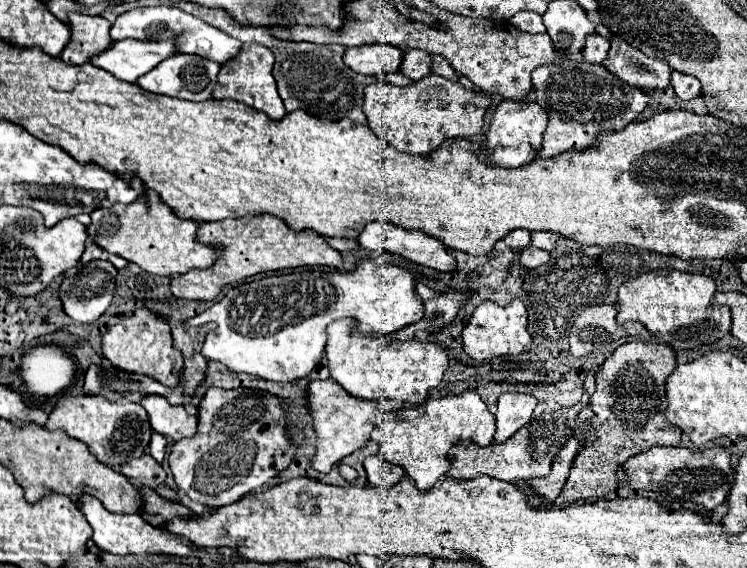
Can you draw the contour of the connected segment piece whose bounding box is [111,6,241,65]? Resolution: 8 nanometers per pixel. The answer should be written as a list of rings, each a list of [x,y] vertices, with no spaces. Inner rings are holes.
[[[157,6],[143,7],[143,9],[131,9],[123,15],[117,17],[117,21],[111,27],[111,39],[119,41],[119,39],[151,39],[151,41],[161,41],[161,39],[169,39],[169,37],[177,37],[179,39],[179,51],[181,53],[195,53],[203,59],[215,61],[215,63],[225,63],[229,59],[233,59],[239,49],[241,49],[241,41],[233,39],[231,35],[223,33],[221,29],[215,29],[209,23],[203,23],[201,19],[193,17],[185,11],[181,11],[175,6]]]

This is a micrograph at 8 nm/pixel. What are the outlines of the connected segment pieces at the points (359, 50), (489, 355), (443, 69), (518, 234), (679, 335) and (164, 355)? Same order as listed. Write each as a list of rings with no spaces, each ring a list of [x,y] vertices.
[[[361,45],[347,49],[343,61],[361,75],[387,75],[399,71],[403,51],[393,45]]]
[[[513,299],[507,307],[499,307],[493,301],[481,303],[471,315],[467,327],[463,329],[463,349],[475,361],[519,355],[531,351],[531,335],[527,331],[527,307],[521,299]]]
[[[439,55],[433,57],[433,73],[435,73],[435,75],[441,75],[441,77],[445,77],[445,79],[451,79],[451,81],[457,81],[457,79],[459,79],[459,75],[457,75],[455,69],[447,63],[447,59],[443,59],[443,57],[439,57]]]
[[[515,229],[503,239],[513,251],[521,251],[531,243],[531,233],[527,229]]]
[[[663,269],[637,275],[619,287],[617,319],[619,323],[639,321],[649,333],[661,333],[661,341],[675,351],[711,345],[725,337],[731,327],[727,307],[711,305],[715,295],[715,281],[705,275],[685,273],[677,269]]]
[[[137,309],[131,317],[125,317],[117,325],[113,325],[103,335],[103,357],[117,369],[129,371],[129,373],[141,373],[147,375],[167,387],[179,385],[179,373],[183,367],[183,357],[173,347],[173,337],[169,323],[157,315],[153,315],[147,309]]]

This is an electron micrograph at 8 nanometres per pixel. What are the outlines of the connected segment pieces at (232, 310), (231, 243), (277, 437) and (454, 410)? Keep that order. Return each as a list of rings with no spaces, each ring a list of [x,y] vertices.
[[[383,252],[376,259],[363,259],[351,271],[297,271],[287,275],[273,275],[265,279],[253,279],[231,287],[225,297],[203,313],[186,321],[189,326],[200,326],[211,321],[217,323],[217,329],[205,337],[203,355],[209,361],[219,361],[233,371],[251,373],[271,381],[295,381],[311,373],[311,369],[321,361],[327,325],[331,321],[351,317],[355,329],[361,335],[391,335],[411,323],[421,321],[423,301],[415,291],[415,281],[409,271],[393,265],[387,258],[392,254]]]
[[[255,215],[255,217],[241,217],[241,219],[223,219],[213,223],[201,223],[197,237],[201,243],[207,243],[219,249],[219,259],[213,263],[211,269],[195,269],[185,275],[171,279],[171,293],[177,299],[187,301],[213,301],[221,289],[227,285],[234,285],[246,278],[263,271],[279,271],[279,269],[293,269],[301,265],[327,265],[327,267],[341,267],[339,251],[331,249],[325,237],[313,231],[293,231],[281,219],[273,215]]]
[[[213,387],[201,399],[197,433],[173,445],[169,467],[179,491],[209,509],[217,509],[269,485],[293,457],[295,443],[287,435],[281,399],[243,387],[231,391]]]
[[[473,391],[455,397],[427,399],[417,407],[403,407],[389,413],[381,425],[382,439],[379,443],[383,459],[391,465],[405,469],[407,477],[415,481],[419,491],[431,489],[449,471],[449,461],[445,453],[459,441],[471,439],[479,447],[487,447],[493,441],[495,417],[487,411],[487,405]]]

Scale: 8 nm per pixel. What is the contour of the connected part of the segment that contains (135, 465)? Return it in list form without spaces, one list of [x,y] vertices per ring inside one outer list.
[[[141,455],[137,459],[127,461],[121,467],[121,473],[125,477],[129,477],[131,481],[135,481],[137,485],[149,487],[149,489],[155,489],[157,485],[161,485],[165,481],[163,467],[155,459],[151,459],[151,455]]]

